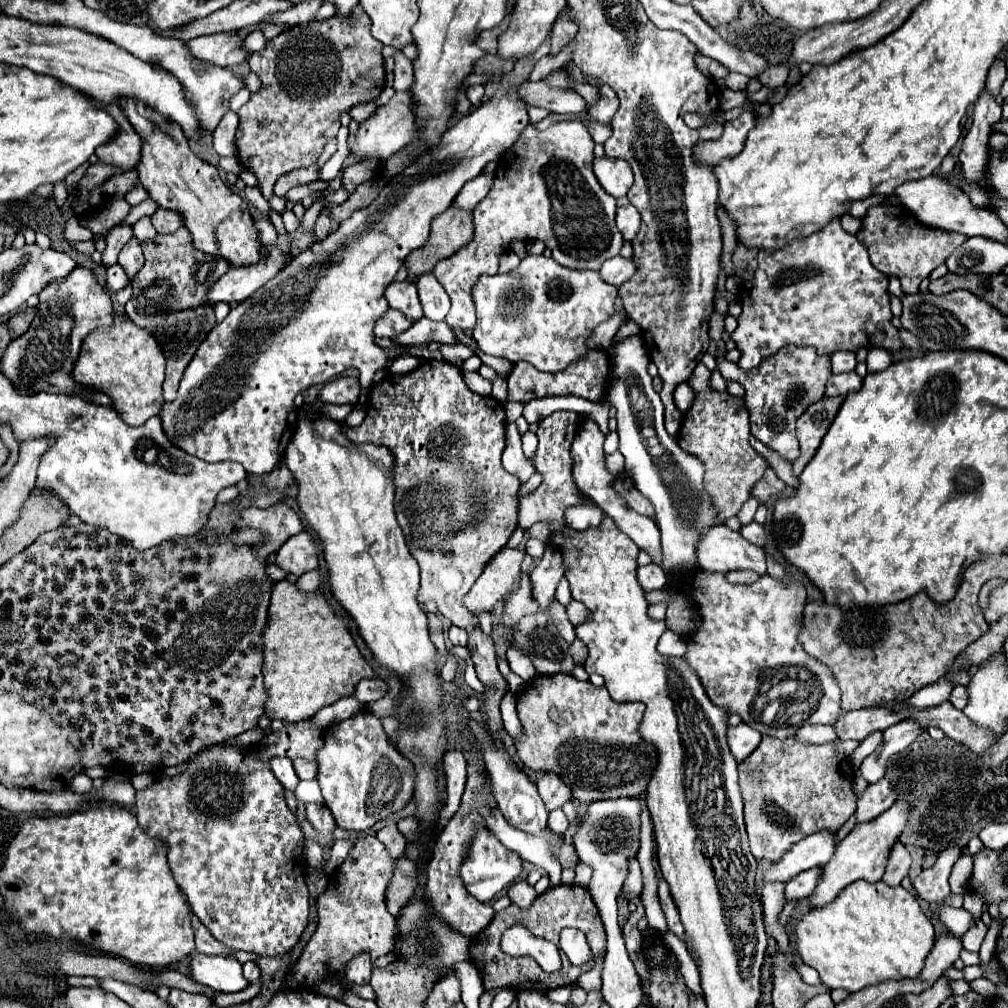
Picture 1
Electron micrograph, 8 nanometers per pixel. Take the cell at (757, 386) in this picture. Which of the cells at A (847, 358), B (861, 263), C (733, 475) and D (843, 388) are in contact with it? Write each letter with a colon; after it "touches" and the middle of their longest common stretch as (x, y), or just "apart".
A: touches (830, 365)
B: touches (793, 345)
C: touches (748, 416)
D: touches (825, 385)

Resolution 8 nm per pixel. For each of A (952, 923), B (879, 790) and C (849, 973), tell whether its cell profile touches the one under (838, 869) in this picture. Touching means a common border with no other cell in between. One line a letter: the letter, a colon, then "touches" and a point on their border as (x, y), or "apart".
A: apart
B: touches (879, 814)
C: touches (843, 888)

